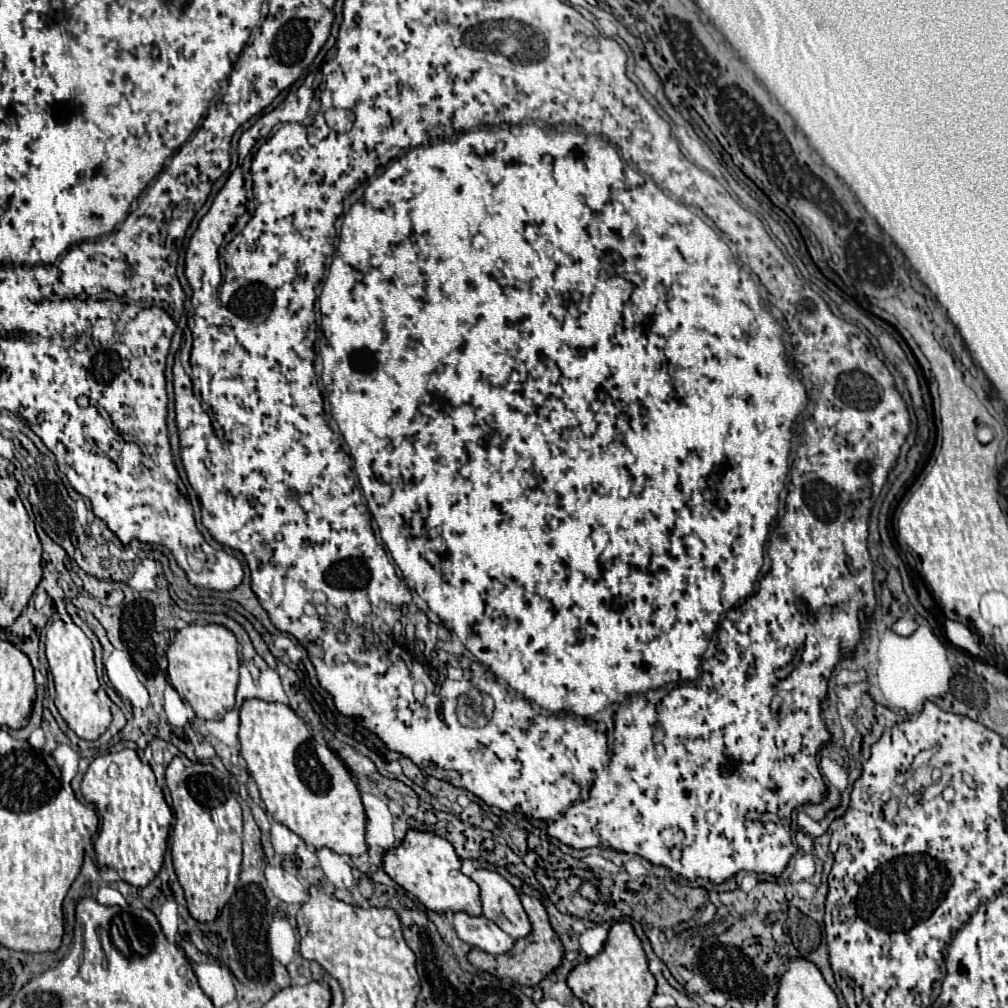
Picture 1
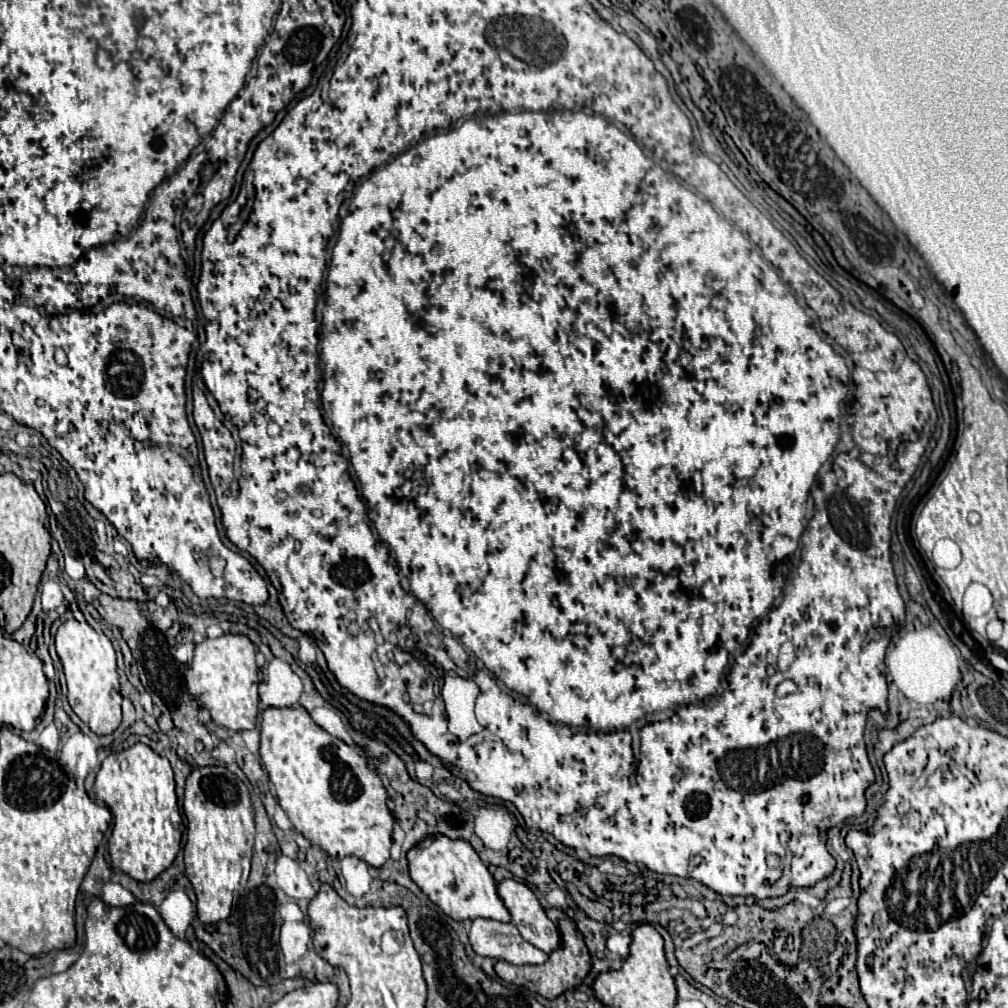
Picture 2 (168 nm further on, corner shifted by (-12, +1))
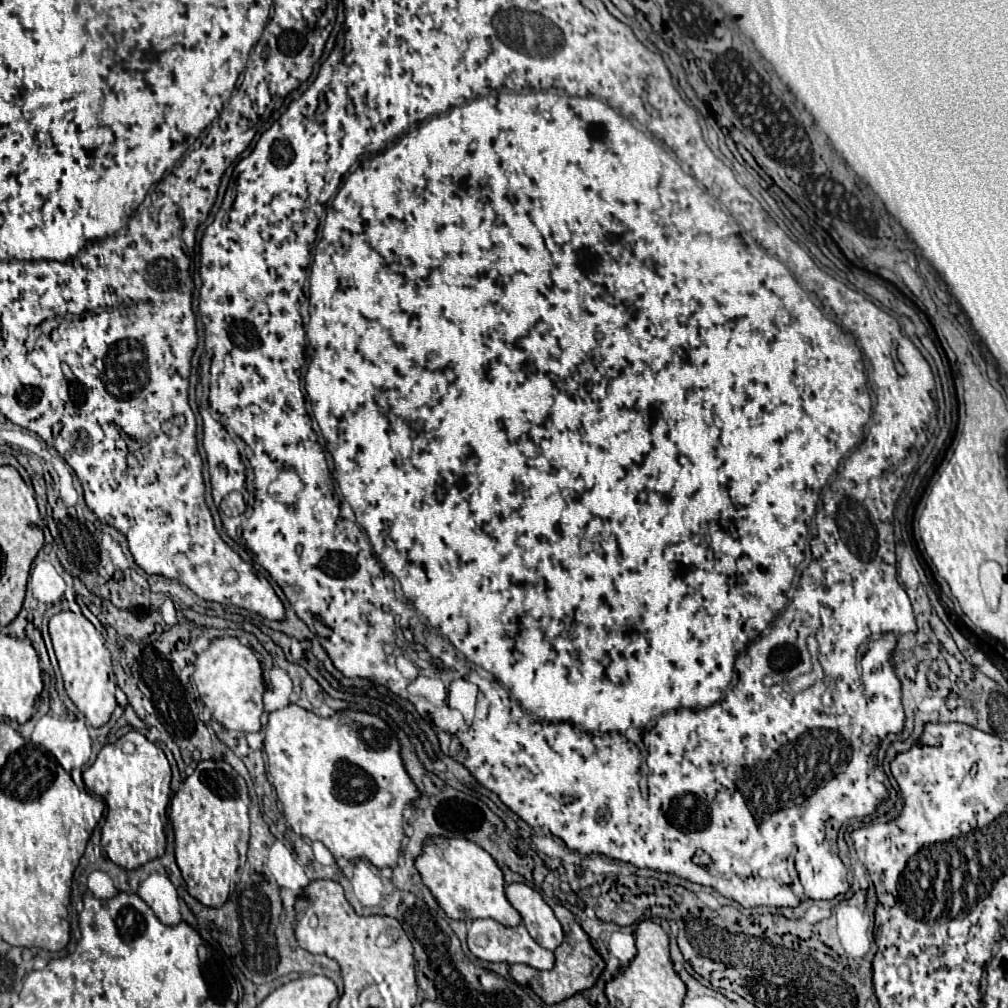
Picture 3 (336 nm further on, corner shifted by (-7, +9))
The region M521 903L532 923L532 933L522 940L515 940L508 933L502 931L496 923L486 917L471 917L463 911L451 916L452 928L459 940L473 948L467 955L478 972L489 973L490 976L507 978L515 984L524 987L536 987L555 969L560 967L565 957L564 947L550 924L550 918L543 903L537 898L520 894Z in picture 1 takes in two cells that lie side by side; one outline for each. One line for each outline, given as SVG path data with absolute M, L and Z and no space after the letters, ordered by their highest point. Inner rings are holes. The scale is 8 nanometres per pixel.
M520 894L521 903L532 923L532 933L522 940L515 940L514 950L511 953L503 953L501 956L485 953L481 949L473 948L467 955L468 962L471 963L478 972L489 973L490 976L507 978L515 984L524 987L536 987L539 983L555 969L560 967L565 957L564 947L556 932L550 924L550 918L543 903L537 898Z
M463 911L451 916L452 928L459 940L485 953L501 956L514 950L515 939L486 917L471 917Z

